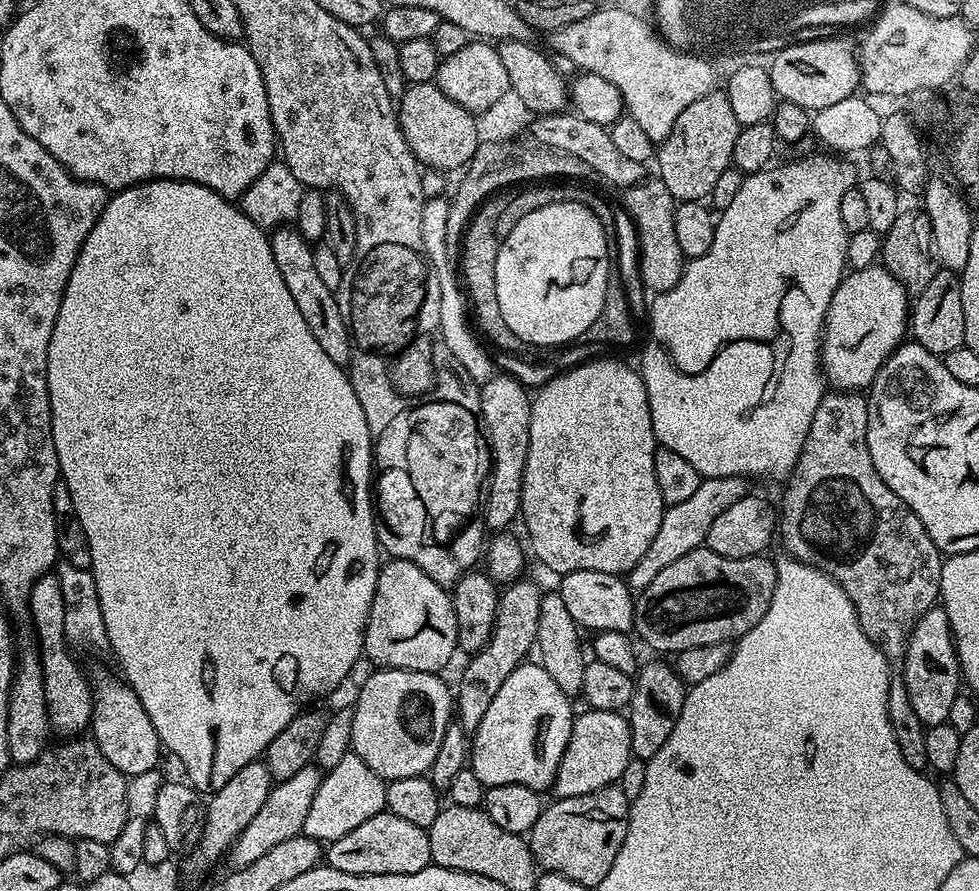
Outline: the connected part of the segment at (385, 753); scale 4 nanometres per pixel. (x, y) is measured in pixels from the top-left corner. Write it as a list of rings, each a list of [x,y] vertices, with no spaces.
[[[380,668],[361,686],[352,708],[351,751],[384,781],[422,776],[432,767],[434,757],[438,755],[438,746],[442,746],[442,734],[446,734],[446,726],[454,720],[454,692],[450,684],[448,688],[444,678],[435,672]]]

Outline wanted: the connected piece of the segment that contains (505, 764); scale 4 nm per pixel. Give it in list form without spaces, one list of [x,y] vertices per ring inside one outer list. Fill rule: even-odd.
[[[525,662],[518,665],[514,674],[510,674],[510,678],[502,682],[498,695],[494,697],[494,702],[490,702],[490,707],[486,709],[486,714],[478,725],[478,730],[471,733],[470,767],[474,770],[474,774],[478,774],[478,782],[482,782],[485,788],[517,784],[530,786],[530,790],[539,793],[551,789],[556,782],[558,762],[562,762],[566,742],[570,742],[570,730],[574,719],[572,704],[573,701],[565,692],[558,690],[554,678],[546,674],[546,670],[539,662]]]

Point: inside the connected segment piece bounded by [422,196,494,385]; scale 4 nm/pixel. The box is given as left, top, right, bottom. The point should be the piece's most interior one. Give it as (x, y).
(464, 346)

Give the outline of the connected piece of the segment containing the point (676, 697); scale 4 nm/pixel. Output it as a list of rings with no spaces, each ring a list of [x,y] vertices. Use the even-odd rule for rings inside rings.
[[[652,658],[649,664],[641,663],[634,677],[632,701],[628,704],[626,715],[630,726],[630,746],[635,759],[649,760],[658,754],[659,748],[670,738],[670,730],[674,730],[674,722],[678,722],[678,714],[684,709],[686,685],[673,665],[667,659]]]

